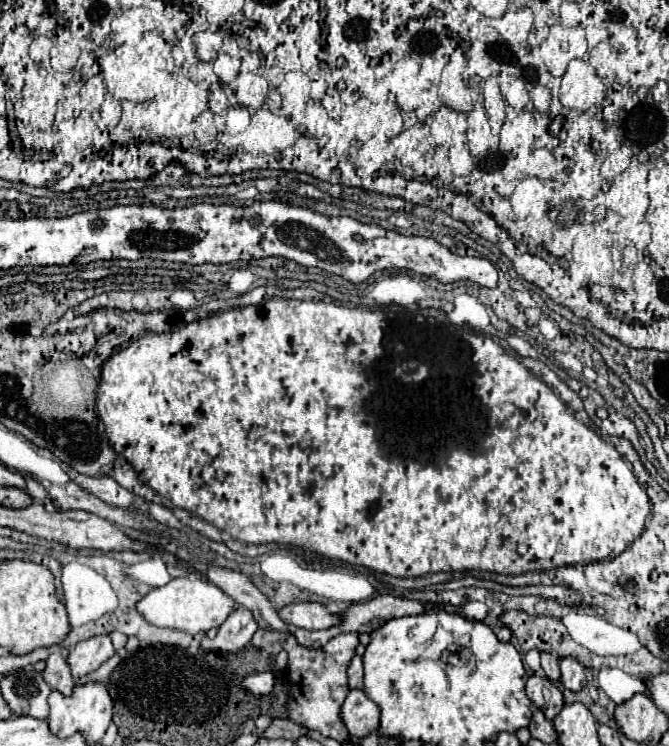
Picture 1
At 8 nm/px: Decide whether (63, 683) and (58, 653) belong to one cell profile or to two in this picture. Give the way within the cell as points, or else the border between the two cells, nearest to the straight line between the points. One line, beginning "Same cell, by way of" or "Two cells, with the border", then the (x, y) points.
Same cell, by way of (65, 681)

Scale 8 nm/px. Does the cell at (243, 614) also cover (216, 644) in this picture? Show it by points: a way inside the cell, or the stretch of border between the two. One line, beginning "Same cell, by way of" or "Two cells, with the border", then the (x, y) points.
Same cell, by way of (223, 631)

